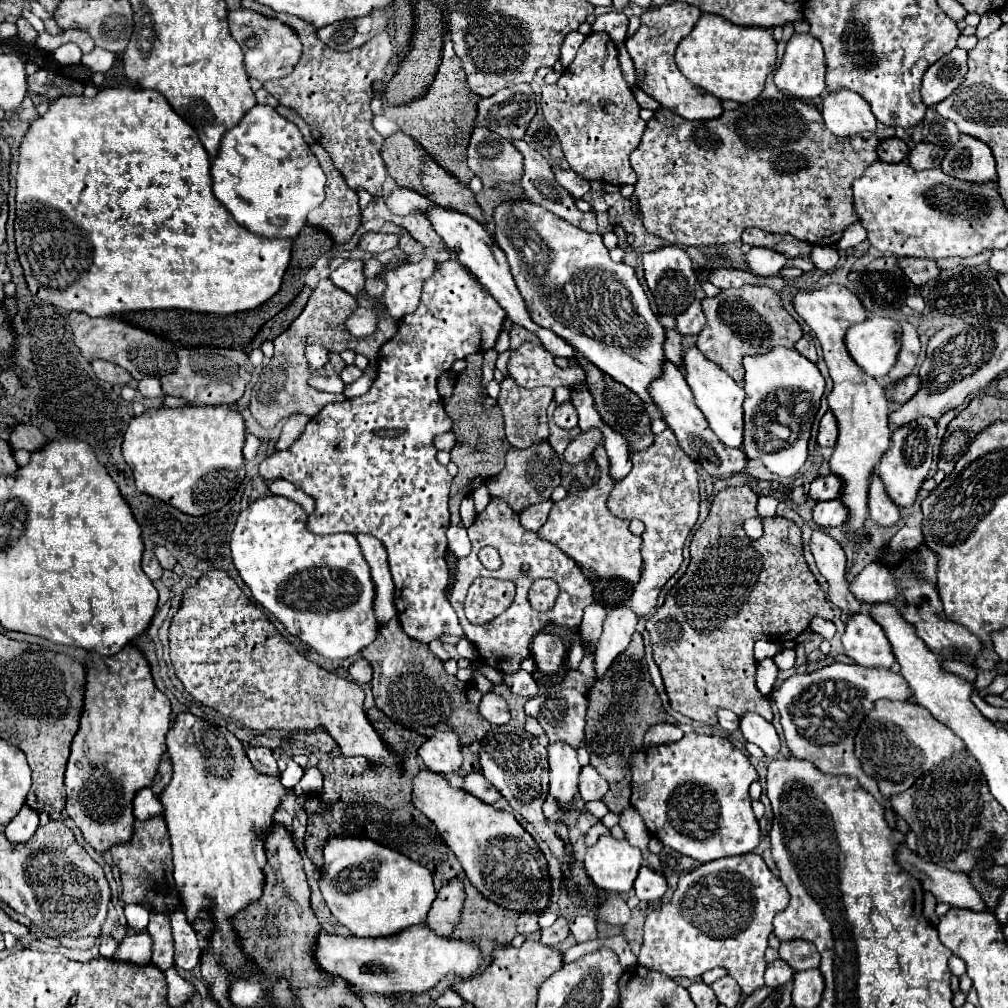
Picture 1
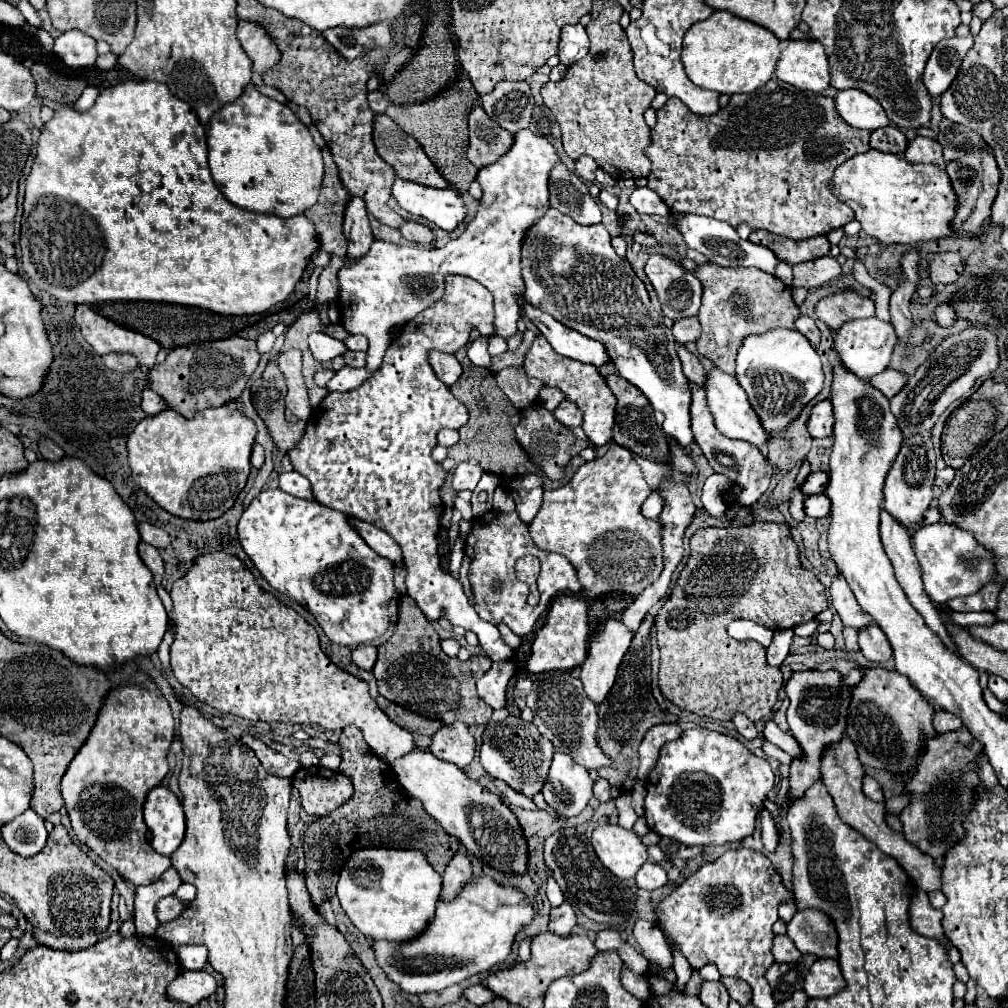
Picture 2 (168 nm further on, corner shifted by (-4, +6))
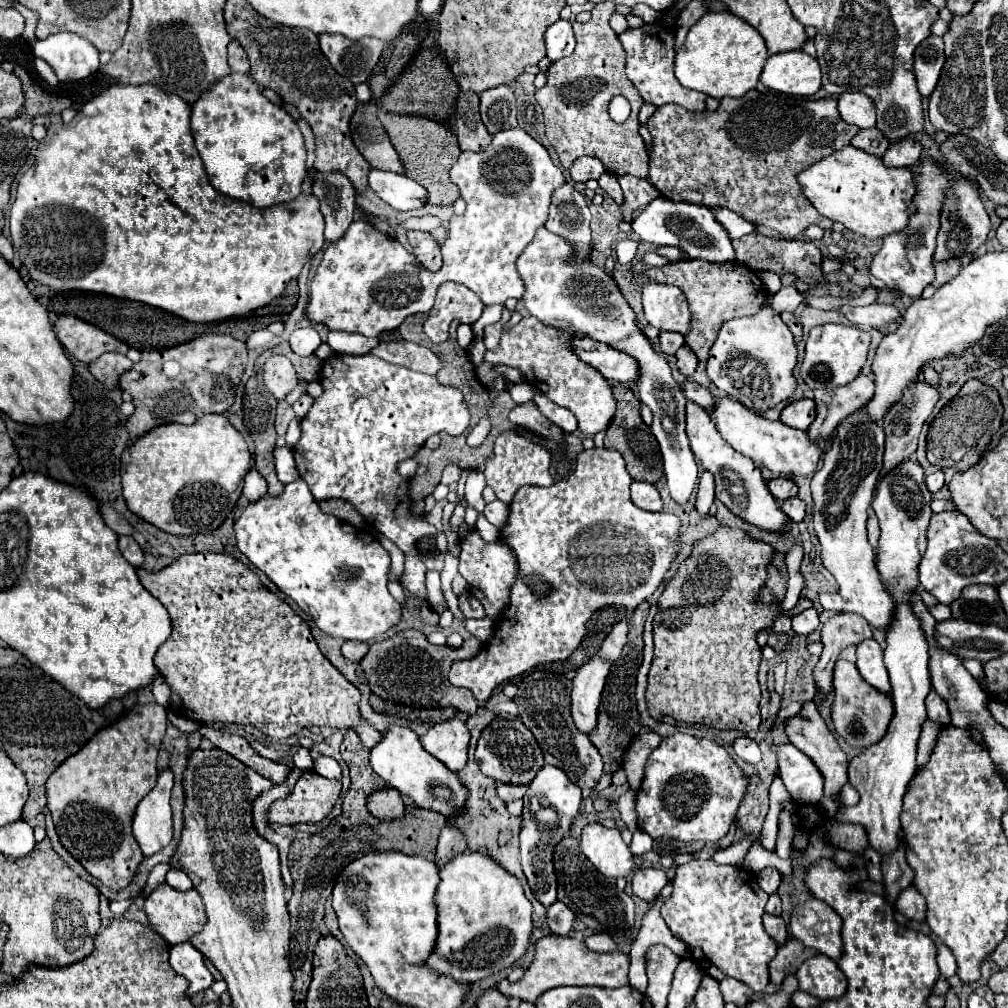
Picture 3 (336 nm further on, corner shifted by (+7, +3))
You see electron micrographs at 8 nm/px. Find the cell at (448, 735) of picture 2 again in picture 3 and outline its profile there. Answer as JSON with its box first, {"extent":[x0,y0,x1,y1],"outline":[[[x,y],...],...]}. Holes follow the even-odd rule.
{"extent":[420,717,470,773],"outline":[[[458,717],[432,725],[424,737],[420,737],[424,749],[440,759],[450,771],[458,773],[468,759],[470,731]]]}

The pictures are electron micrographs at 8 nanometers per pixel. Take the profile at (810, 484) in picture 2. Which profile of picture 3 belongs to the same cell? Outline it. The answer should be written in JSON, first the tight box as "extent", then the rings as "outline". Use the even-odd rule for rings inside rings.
{"extent":[768,477,798,501],"outline":[[[776,477],[776,479],[770,479],[768,481],[768,489],[772,493],[774,499],[778,501],[784,501],[788,497],[794,497],[798,493],[798,487],[792,479],[786,479],[786,477]]]}

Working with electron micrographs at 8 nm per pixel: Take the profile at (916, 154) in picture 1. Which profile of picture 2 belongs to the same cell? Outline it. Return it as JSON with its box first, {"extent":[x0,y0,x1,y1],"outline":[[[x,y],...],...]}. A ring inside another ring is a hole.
{"extent":[905,136,943,164],"outline":[[[915,136],[905,150],[905,158],[909,162],[929,164],[929,162],[939,162],[941,156],[943,156],[943,148],[939,148],[939,142],[933,138],[923,138],[923,136]]]}

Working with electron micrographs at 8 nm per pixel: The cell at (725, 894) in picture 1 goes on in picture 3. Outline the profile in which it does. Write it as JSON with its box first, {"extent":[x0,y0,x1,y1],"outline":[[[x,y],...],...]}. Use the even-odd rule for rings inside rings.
{"extent":[662,859,778,993],"outline":[[[696,859],[676,867],[672,895],[662,905],[662,917],[670,931],[690,947],[694,961],[704,971],[716,967],[726,977],[734,977],[760,993],[770,981],[768,963],[778,951],[776,941],[762,927],[766,901],[768,895],[758,887],[756,879],[748,877],[746,885],[738,867]]]}

